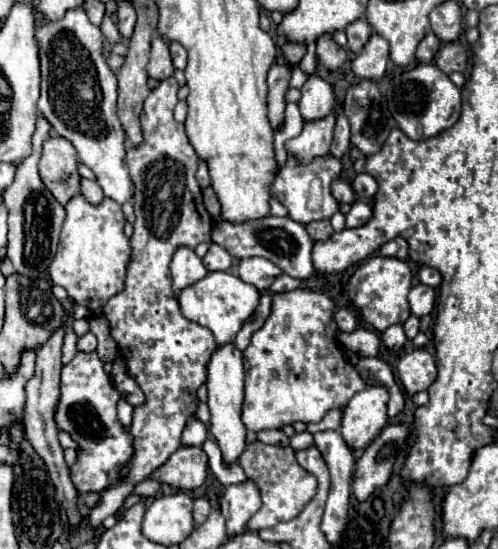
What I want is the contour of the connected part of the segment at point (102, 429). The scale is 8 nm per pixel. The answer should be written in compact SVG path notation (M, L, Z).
M77 352L77 356L61 370L61 400L55 414L59 430L69 432L81 446L77 462L71 466L71 478L79 492L103 492L117 484L119 466L133 456L133 436L127 434L117 418L119 392L111 378L103 372L103 362L95 352Z

